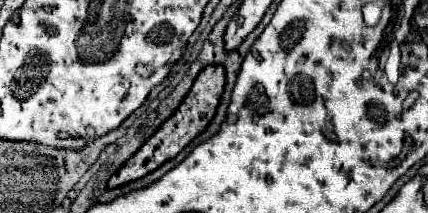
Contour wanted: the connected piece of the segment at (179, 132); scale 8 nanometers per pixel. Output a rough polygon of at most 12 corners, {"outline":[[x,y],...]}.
{"outline":[[205,67],[153,137],[109,179],[115,189],[173,159],[211,123],[225,69]]}

